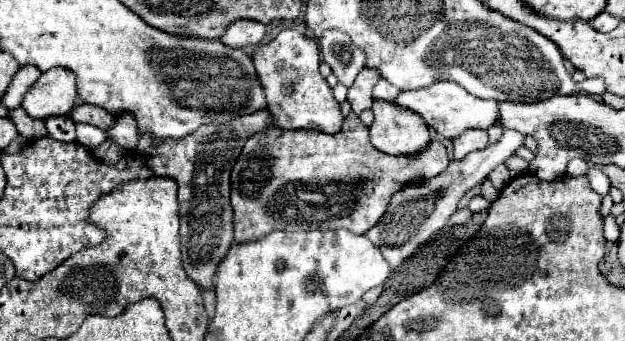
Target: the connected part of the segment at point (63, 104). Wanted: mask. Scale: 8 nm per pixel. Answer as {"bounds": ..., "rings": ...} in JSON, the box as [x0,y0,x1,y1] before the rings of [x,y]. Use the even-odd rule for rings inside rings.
{"bounds":[22,68,76,118],"rings":[[[54,68],[44,72],[24,94],[22,108],[32,118],[66,116],[74,108],[76,80],[70,70]]]}

